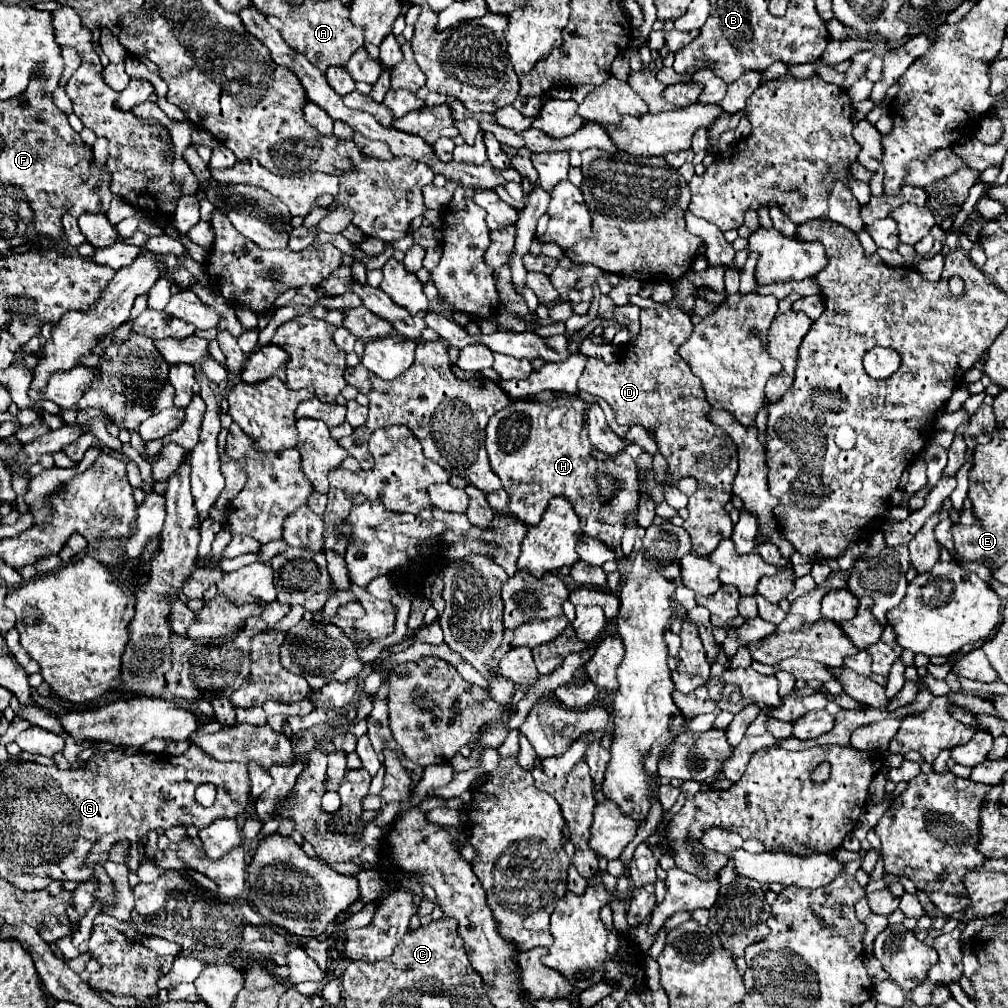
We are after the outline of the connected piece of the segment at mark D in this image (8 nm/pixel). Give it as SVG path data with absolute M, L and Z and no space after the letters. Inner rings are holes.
M655 304L651 308L643 308L641 310L641 332L639 332L637 342L619 346L613 362L605 362L603 358L587 358L587 366L585 366L577 386L579 386L579 390L589 392L589 394L599 396L605 402L609 402L609 406L615 412L617 424L623 424L623 426L639 424L655 438L659 452L667 460L667 474L665 474L663 490L667 490L671 484L677 484L677 480L681 480L683 476L693 476L697 480L697 494L701 492L701 528L685 526L689 536L691 538L717 538L717 536L729 538L731 530L725 530L723 526L713 526L713 520L723 522L723 518L725 518L725 512L721 512L721 510L731 500L733 478L737 474L737 448L733 446L729 436L725 436L713 424L709 424L709 420L705 418L705 414L709 410L709 402L705 400L701 382L689 372L689 366L677 354L677 346L683 344L691 336L691 332L693 332L691 318L679 306L671 308L669 304Z

